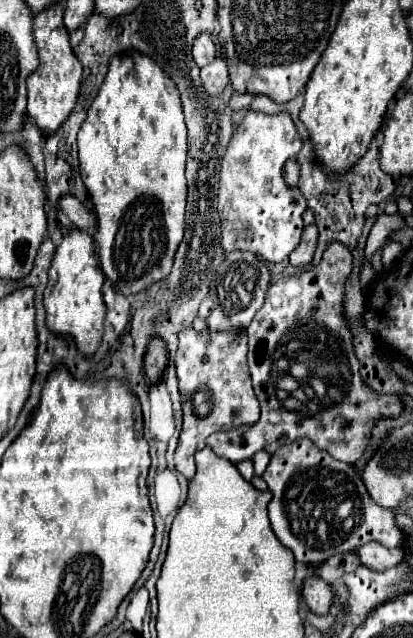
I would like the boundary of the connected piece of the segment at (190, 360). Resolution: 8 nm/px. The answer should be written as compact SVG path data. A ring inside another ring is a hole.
M187 328L179 334L179 350L175 358L179 392L183 396L183 430L175 452L175 468L187 480L195 476L193 456L205 448L205 438L219 430L235 430L241 426L253 426L259 420L259 402L253 392L249 366L247 366L247 338L243 330L227 332L195 332ZM199 390L211 394L211 412L207 418L193 414L193 396Z

